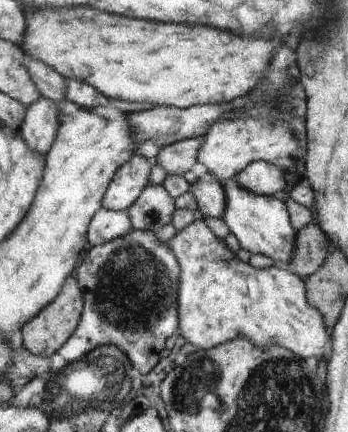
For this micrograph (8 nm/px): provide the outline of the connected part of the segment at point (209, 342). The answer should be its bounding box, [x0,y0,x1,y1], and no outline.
[169,216,332,359]

